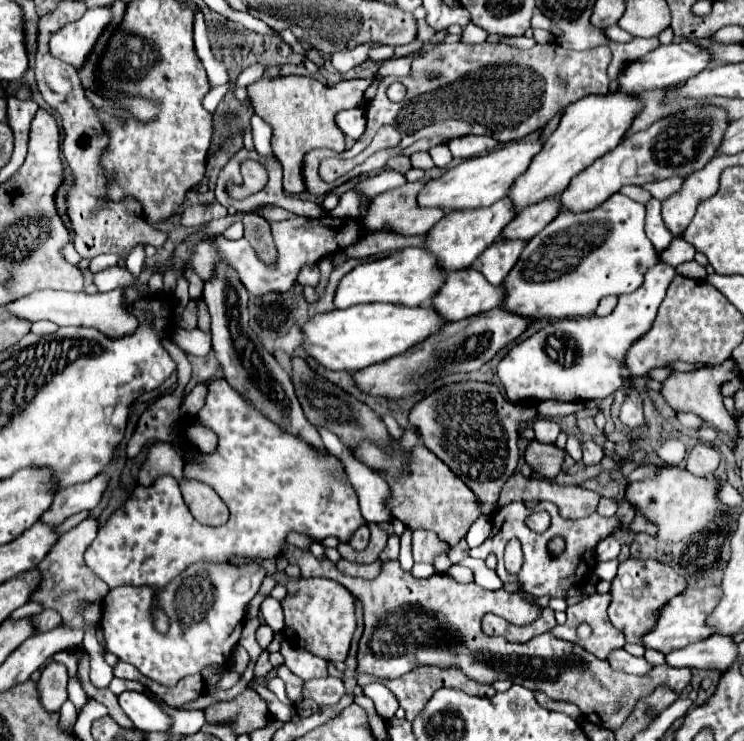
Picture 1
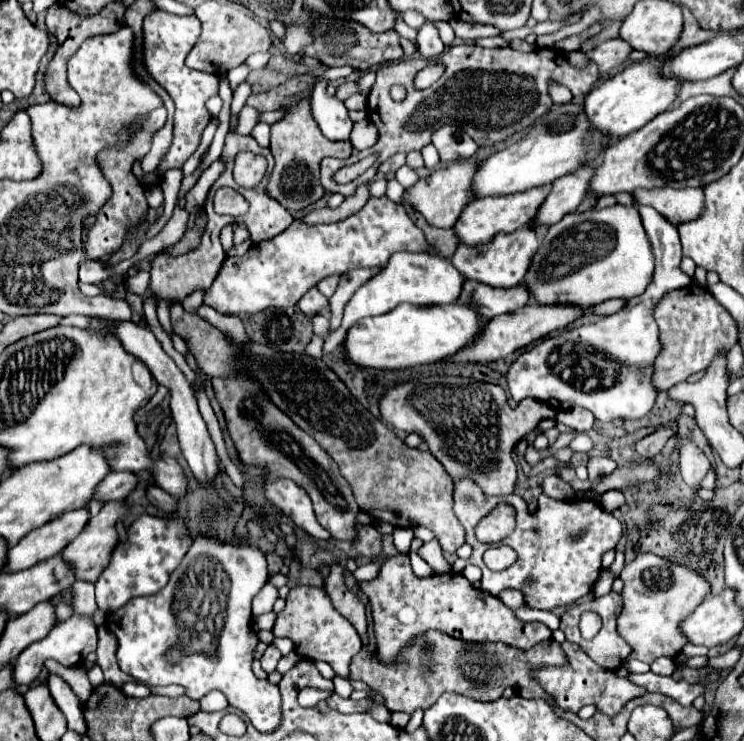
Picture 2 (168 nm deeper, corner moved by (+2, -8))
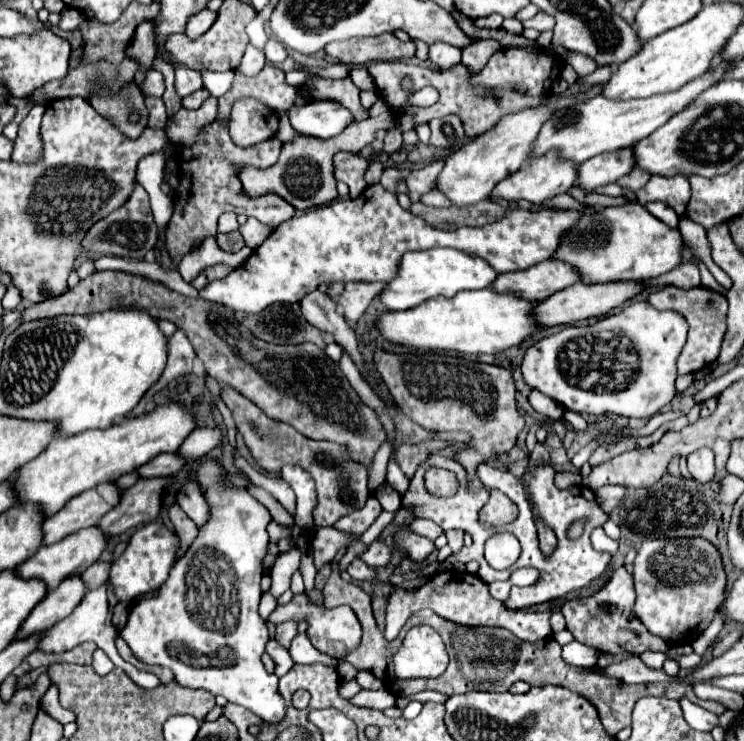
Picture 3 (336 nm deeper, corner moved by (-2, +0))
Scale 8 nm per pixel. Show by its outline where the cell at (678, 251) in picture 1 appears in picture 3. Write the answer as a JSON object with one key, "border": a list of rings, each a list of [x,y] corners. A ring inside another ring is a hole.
{"border":[[[698,262],[698,268],[700,268],[701,284],[704,288],[724,296],[727,294],[727,290],[715,280],[708,268],[706,268],[704,262]]]}

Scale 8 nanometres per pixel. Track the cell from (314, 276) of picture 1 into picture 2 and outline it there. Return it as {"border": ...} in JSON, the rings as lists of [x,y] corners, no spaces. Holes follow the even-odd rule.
{"border":[[[316,286],[310,288],[310,290],[300,298],[300,304],[298,304],[298,308],[300,308],[304,314],[308,314],[308,316],[320,314],[324,306],[328,306],[328,300],[326,300],[324,294],[320,294],[320,290],[318,290]]]}

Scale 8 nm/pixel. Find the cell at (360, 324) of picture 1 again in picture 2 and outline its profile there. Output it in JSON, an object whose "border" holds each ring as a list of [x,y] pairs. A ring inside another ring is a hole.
{"border":[[[400,304],[392,312],[382,316],[368,316],[358,320],[348,332],[342,344],[344,360],[360,368],[374,370],[400,370],[418,364],[440,362],[452,352],[458,352],[468,340],[480,332],[482,318],[474,308],[450,304],[450,306],[414,306]]]}

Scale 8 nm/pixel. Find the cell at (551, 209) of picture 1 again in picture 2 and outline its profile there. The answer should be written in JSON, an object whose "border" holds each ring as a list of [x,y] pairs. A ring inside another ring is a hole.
{"border":[[[592,168],[576,170],[574,174],[566,174],[552,182],[552,192],[538,208],[534,222],[540,226],[550,226],[562,220],[566,214],[576,212],[580,202],[588,192],[588,180],[592,176]]]}

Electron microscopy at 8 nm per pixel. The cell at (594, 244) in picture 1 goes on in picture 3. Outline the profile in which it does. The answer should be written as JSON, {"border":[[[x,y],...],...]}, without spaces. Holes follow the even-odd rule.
{"border":[[[626,204],[626,206],[610,206],[598,210],[596,216],[582,216],[562,238],[560,248],[556,250],[554,258],[568,260],[574,264],[580,274],[582,282],[596,284],[596,282],[618,282],[618,280],[648,280],[658,278],[670,270],[674,270],[682,262],[684,240],[678,228],[670,228],[658,218],[654,218],[642,204]]]}

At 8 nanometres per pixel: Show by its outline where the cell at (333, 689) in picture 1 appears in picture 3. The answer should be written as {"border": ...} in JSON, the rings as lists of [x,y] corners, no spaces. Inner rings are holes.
{"border":[[[386,688],[362,690],[360,694],[356,694],[352,698],[352,704],[360,704],[360,706],[366,706],[366,708],[376,708],[376,710],[386,710],[386,708],[392,708],[396,704],[396,696]]]}

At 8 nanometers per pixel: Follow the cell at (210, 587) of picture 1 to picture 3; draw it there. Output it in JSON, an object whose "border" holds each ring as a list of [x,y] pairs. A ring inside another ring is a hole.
{"border":[[[206,460],[198,470],[200,486],[206,488],[206,502],[210,506],[210,520],[200,528],[192,548],[172,566],[168,580],[160,586],[156,598],[138,602],[120,636],[132,648],[136,658],[146,664],[158,664],[170,668],[176,682],[186,688],[202,688],[214,696],[222,694],[232,704],[240,704],[256,712],[262,720],[276,724],[284,718],[286,704],[278,694],[278,678],[266,672],[260,656],[264,654],[266,642],[270,640],[266,622],[258,614],[260,604],[260,578],[262,562],[268,546],[266,526],[272,522],[272,514],[254,500],[244,488],[222,490],[222,478],[226,470],[216,460]]]}

